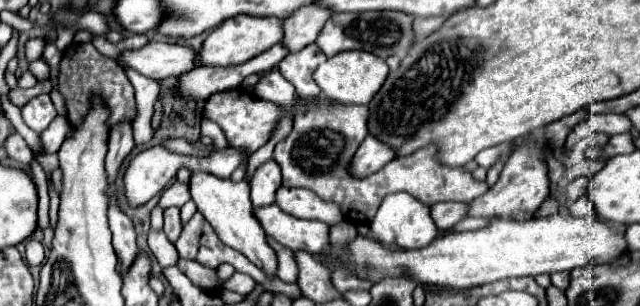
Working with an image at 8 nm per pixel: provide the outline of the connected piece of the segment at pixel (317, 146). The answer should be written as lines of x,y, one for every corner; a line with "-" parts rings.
316,105
316,109
308,109
306,113
298,115
294,119
294,127
292,127
290,135
286,139
282,139
274,149
274,161
282,167
282,183
294,183
290,187
306,187
306,189
314,191
318,197
322,197
322,201
334,201
350,223
370,223
374,219
382,199
388,193
396,193
396,191
406,191
426,205
434,205
438,201
470,203
472,199
476,199
488,191
486,181
476,181
466,169
448,169
446,165
442,165
438,161
438,157
434,157
434,149
418,149
418,153
412,153
410,157
396,157
394,161
390,161
386,167
372,173
370,177
364,177
364,179
352,177
348,173
348,167
350,167
350,159
354,157
358,145
368,135
366,121
368,121
368,107
364,107
364,105
332,105
332,107

